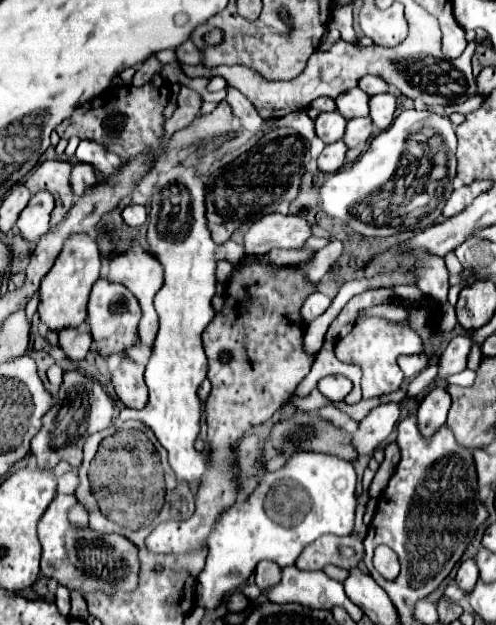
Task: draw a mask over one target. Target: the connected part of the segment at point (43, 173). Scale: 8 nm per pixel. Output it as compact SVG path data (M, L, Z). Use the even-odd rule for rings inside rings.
M55 159L55 161L43 161L33 173L27 175L25 181L27 189L49 191L55 197L51 227L55 227L55 223L59 223L67 215L67 211L75 205L75 195L69 185L69 173L71 173L71 163Z

